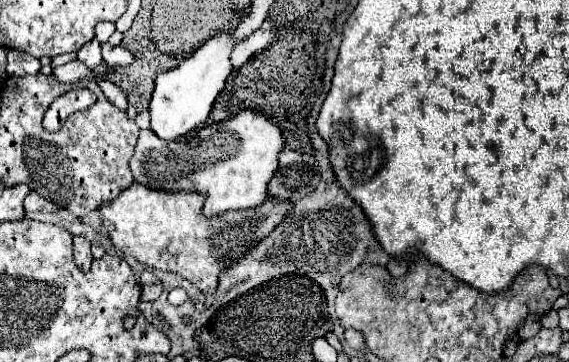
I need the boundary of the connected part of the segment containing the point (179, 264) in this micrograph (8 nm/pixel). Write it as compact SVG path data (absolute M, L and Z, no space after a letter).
M133 182L115 198L115 202L105 204L99 210L117 250L135 256L145 268L173 272L193 282L201 292L213 294L225 266L243 258L251 246L257 246L271 234L293 208L293 202L267 198L261 206L251 210L231 210L215 218L203 216L203 202L205 194L185 190L163 192Z

